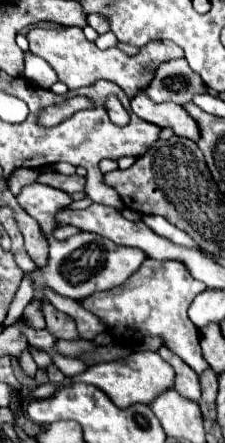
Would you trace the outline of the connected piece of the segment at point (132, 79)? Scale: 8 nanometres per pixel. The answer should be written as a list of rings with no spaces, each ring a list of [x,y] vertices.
[[[35,27],[27,33],[27,39],[29,39],[29,51],[43,57],[51,65],[51,69],[57,73],[59,81],[65,83],[69,89],[93,85],[97,79],[107,79],[107,81],[117,83],[129,99],[135,97],[139,91],[143,91],[151,83],[151,79],[155,77],[155,69],[161,63],[183,57],[183,49],[179,49],[179,45],[175,45],[173,41],[149,41],[149,45],[145,45],[133,57],[127,57],[117,47],[101,51],[95,43],[85,39],[83,29],[79,27],[57,27],[57,29]]]

